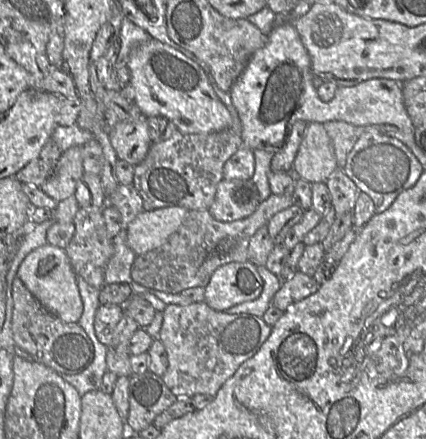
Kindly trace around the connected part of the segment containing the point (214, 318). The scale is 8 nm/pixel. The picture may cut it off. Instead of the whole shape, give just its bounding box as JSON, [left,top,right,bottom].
[158,302,272,399]

